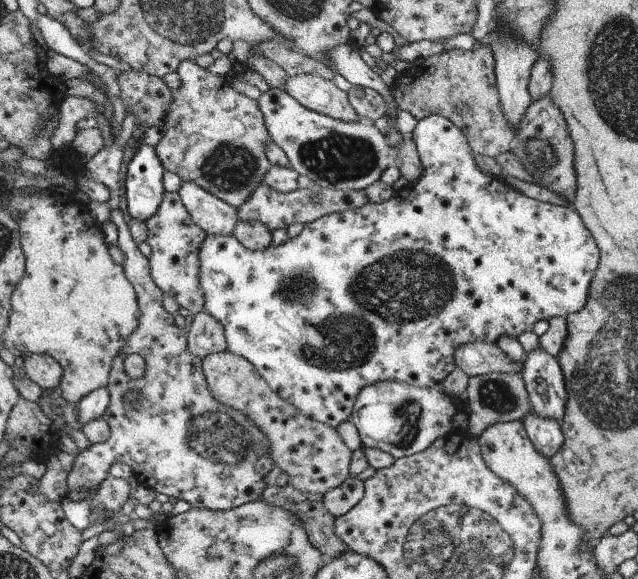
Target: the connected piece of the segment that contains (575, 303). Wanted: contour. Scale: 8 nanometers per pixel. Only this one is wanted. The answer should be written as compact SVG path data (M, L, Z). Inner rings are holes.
M431 114L430 116L420 119L411 132L411 138L420 164L423 166L423 174L418 179L417 183L411 183L406 188L399 190L399 192L395 192L389 200L385 200L385 202L381 202L381 204L365 203L349 210L328 214L327 216L323 216L323 218L318 218L313 222L309 222L309 224L304 224L299 234L293 238L289 238L286 242L277 246L269 244L269 246L263 248L263 250L247 250L237 242L237 239L232 234L227 234L225 236L206 235L197 252L197 282L199 282L199 288L201 289L203 308L206 313L209 313L215 318L215 320L219 321L219 324L221 324L225 336L226 350L229 350L231 354L241 356L241 358L253 364L258 375L265 380L265 384L267 384L267 386L269 386L269 388L273 390L281 400L285 400L285 402L291 404L293 408L298 408L303 416L307 416L307 418L311 418L311 420L315 420L315 422L319 422L319 424L325 424L325 426L329 426L329 428L335 429L341 424L341 422L348 420L349 415L351 414L351 408L353 408L353 402L355 402L355 398L357 398L357 394L359 394L361 388L365 388L370 384L375 384L375 382L392 380L402 381L411 384L413 387L436 388L445 379L445 376L448 376L454 369L456 369L452 362L452 353L456 347L473 341L482 341L493 344L497 341L497 338L500 338L501 336L516 338L522 332L532 331L533 324L539 320L545 320L548 322L554 317L565 318L568 317L569 314L580 312L585 305L590 281L598 266L599 252L597 246L592 241L590 233L582 224L580 217L571 207L560 202L545 203L537 201L536 199L531 199L530 197L515 191L512 187L507 186L501 178L481 172L474 162L475 155L468 148L463 134L447 118Z

